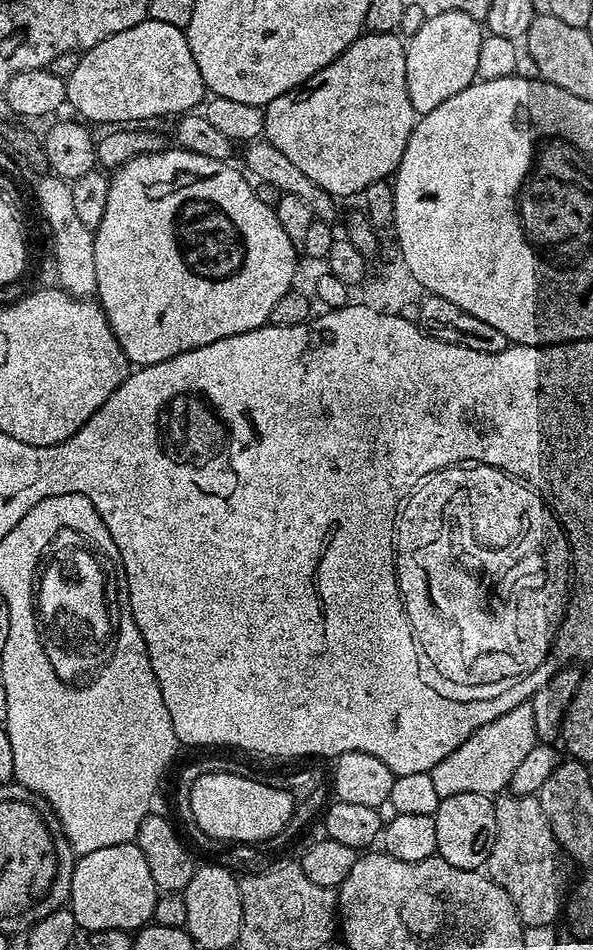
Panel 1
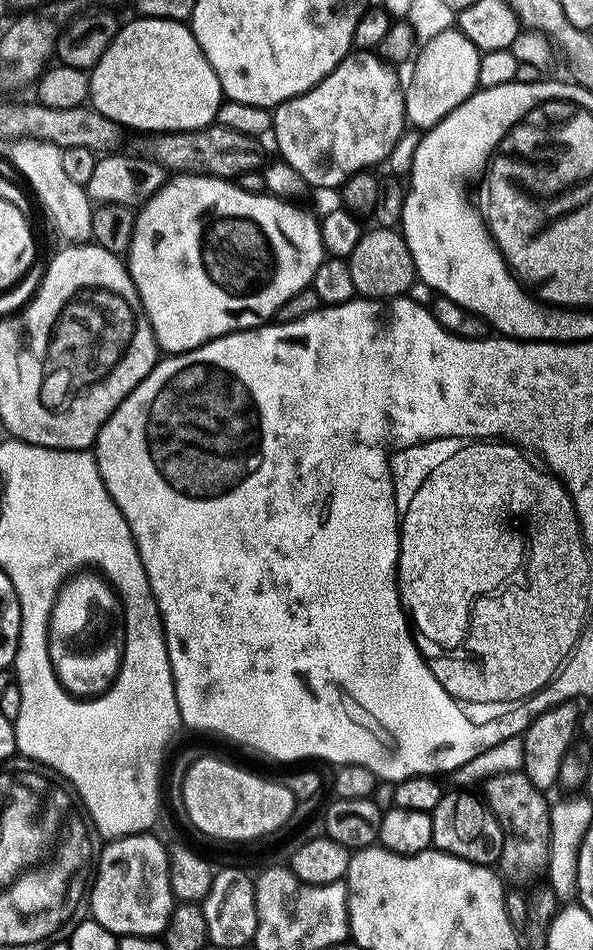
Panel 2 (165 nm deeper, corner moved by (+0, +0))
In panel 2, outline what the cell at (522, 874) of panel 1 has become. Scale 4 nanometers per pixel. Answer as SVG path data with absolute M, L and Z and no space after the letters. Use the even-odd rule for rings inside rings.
M523 771L499 773L483 782L483 799L488 809L496 816L504 832L504 845L500 850L498 872L509 885L532 884L548 871L551 858L551 818L549 801L544 801L545 793L524 776Z

